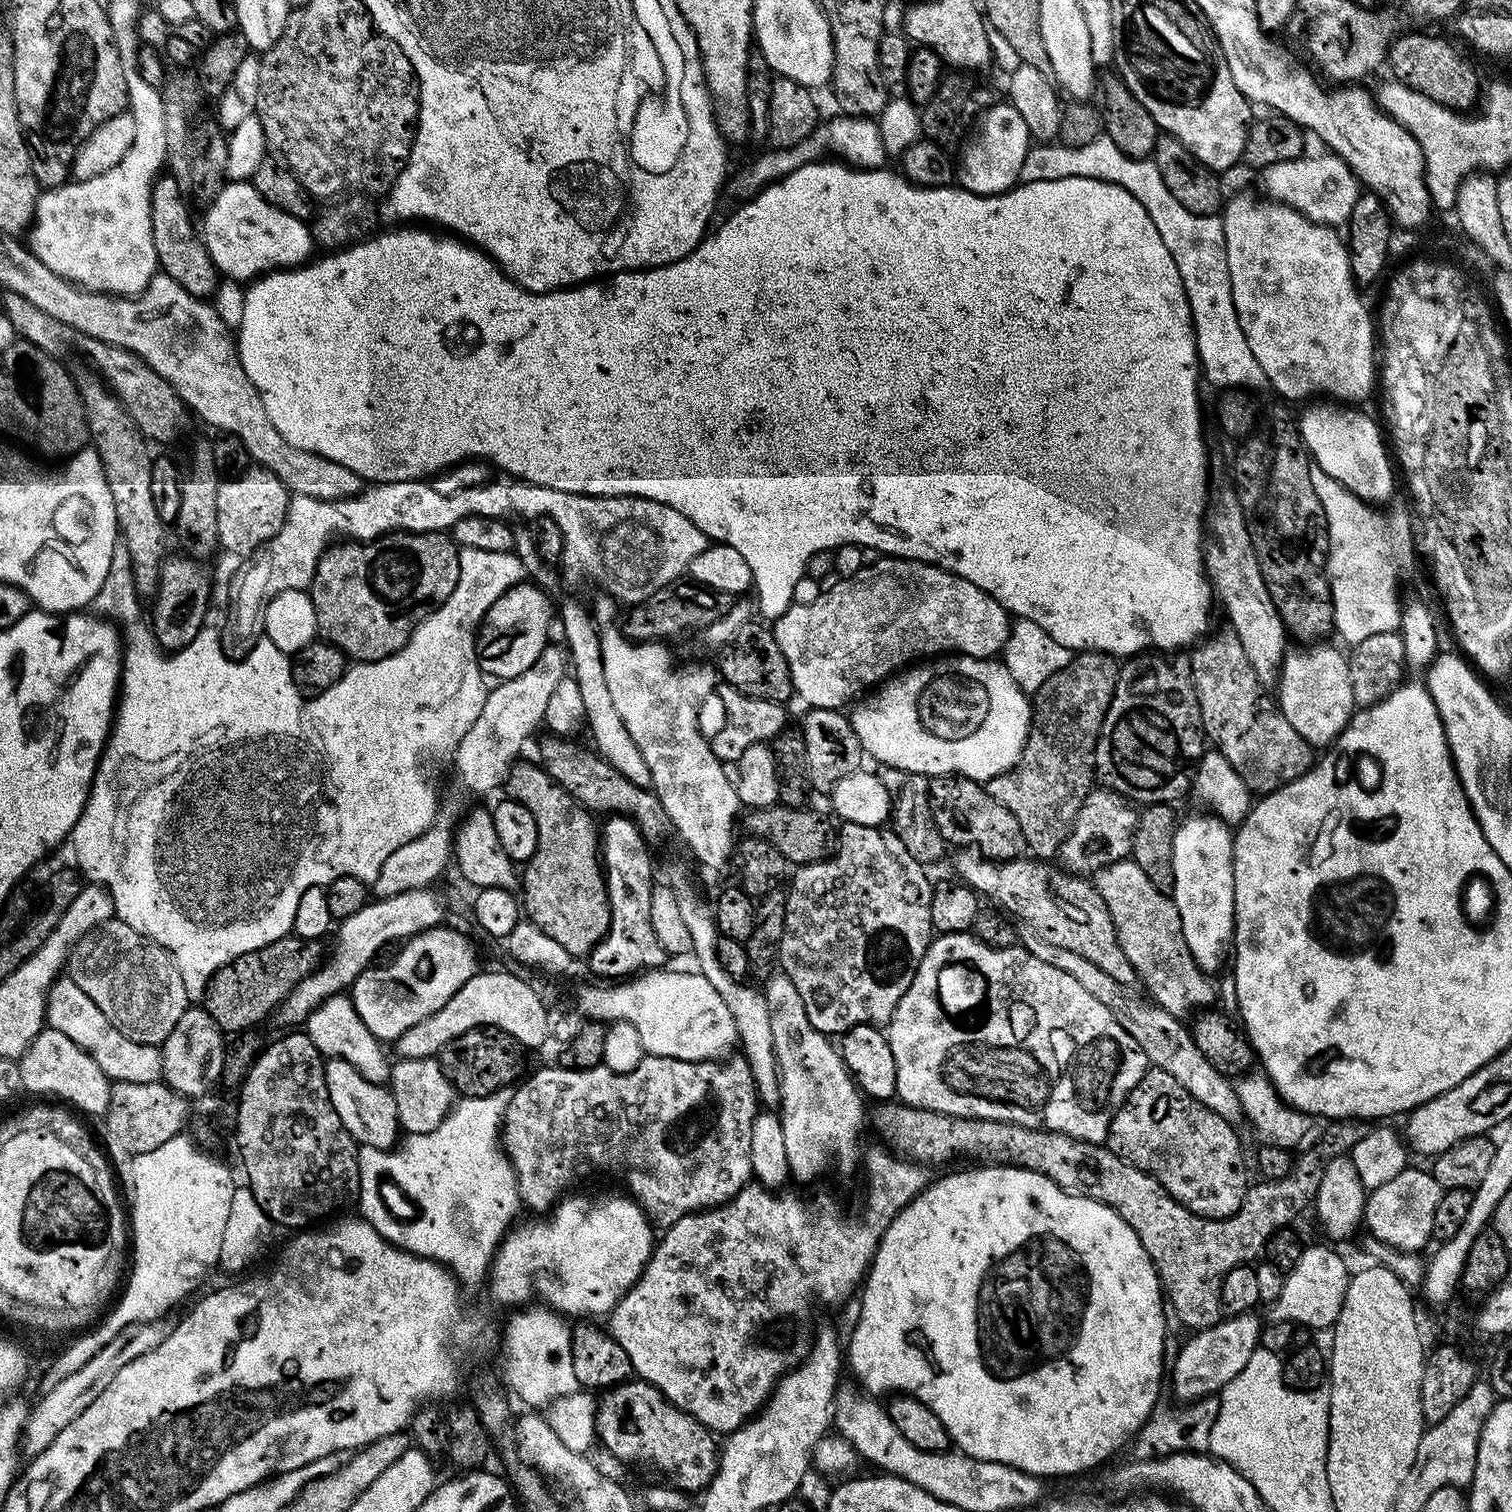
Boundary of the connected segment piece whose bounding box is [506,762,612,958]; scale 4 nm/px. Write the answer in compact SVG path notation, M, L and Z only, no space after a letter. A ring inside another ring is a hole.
M517 762L513 764L508 772L506 781L506 789L507 788L507 795L511 797L511 799L522 802L522 806L526 806L526 810L530 810L530 814L534 814L534 823L538 825L538 850L534 850L532 857L523 865L524 872L522 868L522 888L524 884L524 904L522 900L523 915L527 917L529 921L532 921L536 927L540 927L545 934L552 936L553 940L558 942L558 944L566 950L567 954L570 954L574 958L587 958L587 956L596 949L598 942L604 940L604 935L610 930L610 922L612 921L612 911L608 905L608 887L604 881L604 866L598 859L598 824L592 821L592 819L594 819L593 813L585 808L584 805L576 803L576 799L569 796L568 793L564 791L564 787L556 783L539 763L523 764L523 762Z

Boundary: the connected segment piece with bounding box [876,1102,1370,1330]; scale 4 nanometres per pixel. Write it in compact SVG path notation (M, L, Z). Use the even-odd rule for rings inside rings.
M884 1102L884 1103L881 1103L879 1105L879 1107L877 1107L877 1108L880 1108L876 1112L876 1132L877 1132L877 1134L880 1135L881 1138L885 1140L885 1141L884 1140L881 1140L881 1141L883 1141L883 1143L885 1145L887 1145L887 1147L889 1149L891 1149L891 1151L895 1152L897 1156L899 1156L903 1159L911 1160L917 1164L922 1164L925 1166L933 1166L932 1164L942 1164L946 1160L952 1160L955 1158L955 1156L977 1156L977 1158L980 1159L977 1161L980 1161L980 1162L995 1162L996 1164L1009 1164L1012 1166L1019 1166L1022 1168L1030 1168L1030 1169L1032 1169L1033 1172L1042 1172L1042 1173L1044 1173L1045 1176L1049 1176L1049 1178L1051 1180L1053 1180L1054 1183L1056 1183L1056 1185L1058 1187L1060 1187L1063 1192L1069 1192L1070 1194L1074 1194L1075 1196L1085 1196L1086 1198L1090 1198L1094 1202L1102 1202L1106 1206L1110 1206L1114 1211L1116 1211L1116 1213L1118 1213L1120 1215L1120 1217L1122 1217L1124 1219L1124 1221L1126 1222L1126 1226L1130 1226L1130 1230L1134 1230L1134 1234L1138 1234L1138 1238L1142 1242L1142 1246L1146 1250L1146 1254L1149 1256L1150 1259L1152 1259L1153 1266L1156 1267L1156 1277L1158 1277L1160 1280L1160 1287L1162 1289L1163 1295L1166 1297L1167 1303L1170 1305L1170 1308L1171 1308L1170 1303L1172 1303L1172 1308L1174 1311L1176 1311L1177 1318L1180 1319L1181 1322L1184 1323L1186 1327L1188 1327L1188 1330L1199 1330L1202 1328L1209 1328L1210 1326L1214 1326L1218 1321L1220 1321L1220 1319L1222 1319L1222 1313L1220 1311L1220 1295L1222 1294L1222 1278L1226 1278L1226 1274L1230 1274L1230 1270L1234 1270L1235 1268L1237 1268L1237 1266L1239 1266L1239 1264L1252 1264L1253 1261L1255 1261L1257 1259L1257 1257L1259 1257L1261 1255L1261 1253L1263 1253L1264 1247L1266 1246L1266 1242L1270 1238L1270 1234L1274 1234L1274 1230L1278 1230L1279 1228L1289 1227L1289 1225L1291 1225L1293 1223L1292 1219L1294 1219L1295 1216L1299 1214L1299 1212L1304 1212L1307 1210L1307 1208L1309 1211L1309 1209L1311 1209L1313 1207L1316 1195L1318 1194L1319 1183L1322 1182L1322 1176L1324 1175L1324 1173L1326 1171L1327 1164L1330 1162L1331 1159L1338 1158L1339 1156L1349 1155L1349 1153L1351 1153L1352 1148L1354 1148L1354 1147L1356 1147L1356 1145L1358 1145L1358 1142L1360 1142L1362 1140L1362 1138L1364 1138L1368 1134L1369 1129L1370 1129L1369 1125L1367 1123L1365 1123L1365 1121L1363 1121L1363 1120L1330 1120L1330 1121L1327 1121L1327 1123L1325 1123L1323 1125L1325 1128L1321 1130L1320 1137L1318 1137L1316 1140L1316 1145L1314 1145L1313 1148L1305 1147L1303 1149L1303 1151L1301 1151L1299 1153L1299 1155L1301 1154L1301 1156L1298 1156L1298 1159L1295 1161L1294 1175L1287 1176L1286 1178L1282 1178L1281 1180L1261 1179L1259 1181L1260 1184L1253 1183L1251 1186L1248 1187L1248 1189L1246 1190L1246 1194L1242 1198L1242 1206L1238 1206L1238 1210L1234 1214L1230 1214L1229 1216L1227 1216L1226 1218L1222 1218L1221 1220L1208 1220L1204 1216L1199 1216L1198 1214L1194 1214L1186 1206L1182 1206L1180 1203L1178 1203L1178 1201L1174 1197L1172 1197L1170 1195L1169 1192L1167 1192L1162 1187L1162 1185L1160 1185L1158 1183L1158 1181L1156 1179L1153 1178L1153 1176L1151 1176L1150 1174L1146 1174L1142 1170L1138 1170L1136 1167L1133 1166L1133 1164L1127 1164L1125 1162L1125 1160L1123 1160L1122 1158L1118 1158L1118 1154L1114 1154L1113 1152L1111 1152L1109 1150L1109 1148L1106 1147L1104 1144L1091 1144L1090 1142L1086 1142L1085 1140L1075 1140L1074 1138L1070 1138L1069 1136L1067 1136L1066 1134L1062 1134L1061 1132L1046 1132L1046 1131L1044 1131L1043 1128L1027 1128L1026 1126L1022 1126L1021 1124L1011 1124L1010 1122L998 1122L997 1120L979 1120L978 1118L972 1118L972 1117L958 1118L957 1116L947 1116L946 1114L942 1114L941 1112L935 1112L934 1110L922 1110L921 1108L911 1108L910 1105L902 1104L899 1102Z

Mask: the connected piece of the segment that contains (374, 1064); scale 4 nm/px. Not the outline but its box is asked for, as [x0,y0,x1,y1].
[306,994,393,1085]

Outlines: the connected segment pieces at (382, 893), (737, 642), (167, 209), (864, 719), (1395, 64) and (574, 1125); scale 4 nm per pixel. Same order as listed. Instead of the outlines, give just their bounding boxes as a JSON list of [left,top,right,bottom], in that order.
[[370,800,458,897],[719,622,794,704],[150,174,218,298],[850,654,1032,782],[1386,32,1482,110],[502,1055,758,1226]]

